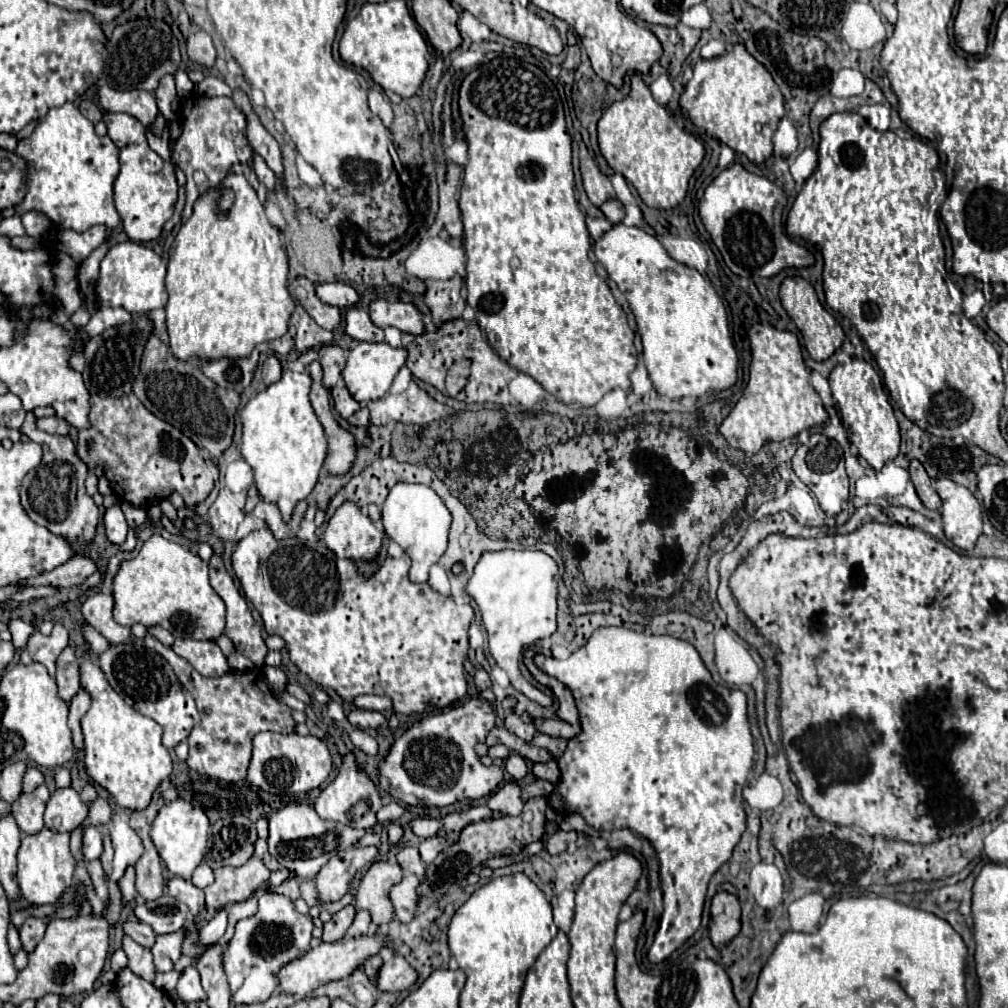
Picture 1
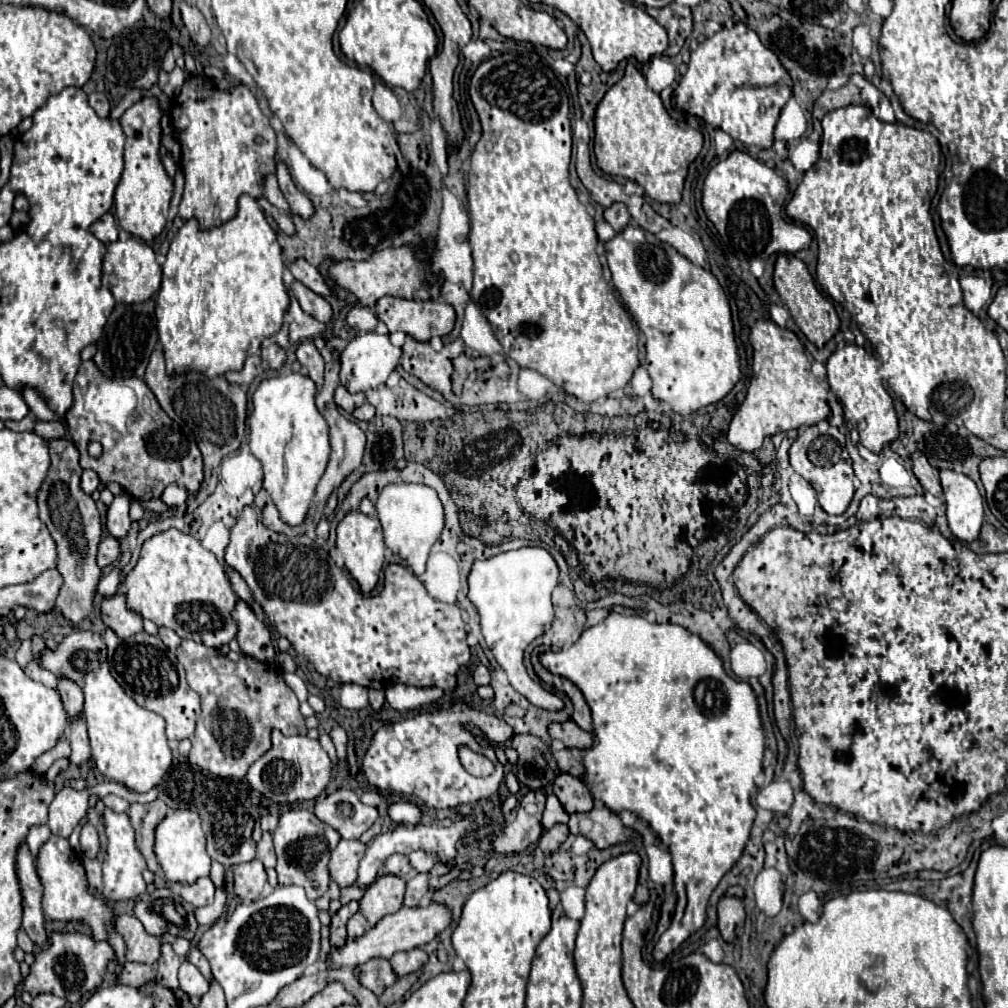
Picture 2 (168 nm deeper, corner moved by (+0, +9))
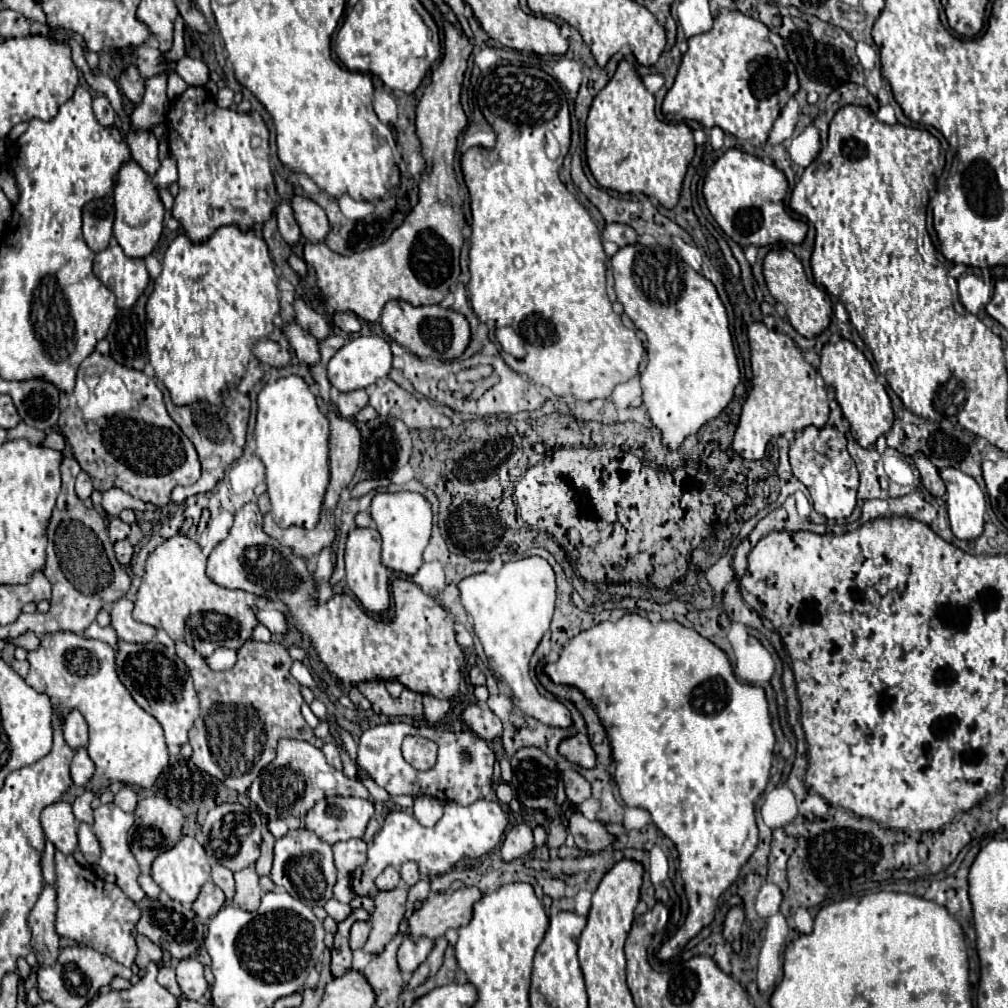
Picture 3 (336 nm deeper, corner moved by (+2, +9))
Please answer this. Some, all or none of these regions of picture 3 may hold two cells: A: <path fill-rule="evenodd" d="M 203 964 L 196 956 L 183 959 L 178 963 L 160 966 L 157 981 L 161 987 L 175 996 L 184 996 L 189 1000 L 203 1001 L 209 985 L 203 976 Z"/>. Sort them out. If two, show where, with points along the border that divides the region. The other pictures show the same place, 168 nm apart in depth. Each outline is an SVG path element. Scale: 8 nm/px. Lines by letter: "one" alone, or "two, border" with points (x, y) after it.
A: two, border (175, 965), (175, 979), (182, 995)

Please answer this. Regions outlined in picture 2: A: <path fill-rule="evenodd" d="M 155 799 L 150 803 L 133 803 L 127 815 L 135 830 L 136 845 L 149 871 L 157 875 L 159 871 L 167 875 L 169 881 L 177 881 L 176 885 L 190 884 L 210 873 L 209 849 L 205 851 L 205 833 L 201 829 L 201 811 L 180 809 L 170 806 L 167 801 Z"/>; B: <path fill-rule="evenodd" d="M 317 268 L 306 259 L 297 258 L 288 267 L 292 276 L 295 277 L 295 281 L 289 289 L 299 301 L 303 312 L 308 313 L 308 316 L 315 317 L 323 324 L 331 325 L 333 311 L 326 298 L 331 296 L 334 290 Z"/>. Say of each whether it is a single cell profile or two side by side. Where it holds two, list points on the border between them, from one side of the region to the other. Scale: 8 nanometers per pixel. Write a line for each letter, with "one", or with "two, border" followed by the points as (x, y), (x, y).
A: two, border (170, 806), (165, 816), (154, 828), (153, 835), (153, 851), (161, 870)
B: two, border (295, 280), (302, 282), (313, 291), (326, 297)

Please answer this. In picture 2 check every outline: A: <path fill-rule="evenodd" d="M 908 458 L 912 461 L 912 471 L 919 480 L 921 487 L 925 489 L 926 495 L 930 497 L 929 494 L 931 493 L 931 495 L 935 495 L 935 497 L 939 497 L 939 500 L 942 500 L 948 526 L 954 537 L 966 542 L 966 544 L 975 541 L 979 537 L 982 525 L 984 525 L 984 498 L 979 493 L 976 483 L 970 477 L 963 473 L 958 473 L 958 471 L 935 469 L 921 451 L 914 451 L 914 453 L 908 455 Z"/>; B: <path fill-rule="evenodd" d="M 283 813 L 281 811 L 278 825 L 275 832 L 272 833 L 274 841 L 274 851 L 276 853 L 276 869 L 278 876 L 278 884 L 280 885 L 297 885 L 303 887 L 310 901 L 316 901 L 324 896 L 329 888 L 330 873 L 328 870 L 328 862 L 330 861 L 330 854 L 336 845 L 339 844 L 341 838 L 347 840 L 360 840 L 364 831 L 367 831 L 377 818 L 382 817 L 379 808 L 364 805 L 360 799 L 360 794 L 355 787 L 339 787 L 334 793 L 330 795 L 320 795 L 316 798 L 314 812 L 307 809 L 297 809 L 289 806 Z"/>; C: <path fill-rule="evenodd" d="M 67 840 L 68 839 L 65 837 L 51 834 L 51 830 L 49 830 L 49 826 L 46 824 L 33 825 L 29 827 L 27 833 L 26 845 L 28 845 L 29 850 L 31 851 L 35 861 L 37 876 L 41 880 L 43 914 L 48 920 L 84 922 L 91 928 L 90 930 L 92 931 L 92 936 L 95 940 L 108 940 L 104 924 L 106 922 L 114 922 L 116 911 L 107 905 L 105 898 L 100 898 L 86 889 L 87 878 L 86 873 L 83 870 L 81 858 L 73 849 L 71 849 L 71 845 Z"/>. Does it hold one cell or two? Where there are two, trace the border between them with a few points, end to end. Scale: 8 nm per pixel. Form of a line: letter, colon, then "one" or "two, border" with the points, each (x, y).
A: two, border (940, 470), (939, 482), (943, 493), (942, 499)
B: two, border (314, 811), (321, 820), (333, 827), (342, 837)
C: two, border (52, 834), (38, 849), (34, 858)

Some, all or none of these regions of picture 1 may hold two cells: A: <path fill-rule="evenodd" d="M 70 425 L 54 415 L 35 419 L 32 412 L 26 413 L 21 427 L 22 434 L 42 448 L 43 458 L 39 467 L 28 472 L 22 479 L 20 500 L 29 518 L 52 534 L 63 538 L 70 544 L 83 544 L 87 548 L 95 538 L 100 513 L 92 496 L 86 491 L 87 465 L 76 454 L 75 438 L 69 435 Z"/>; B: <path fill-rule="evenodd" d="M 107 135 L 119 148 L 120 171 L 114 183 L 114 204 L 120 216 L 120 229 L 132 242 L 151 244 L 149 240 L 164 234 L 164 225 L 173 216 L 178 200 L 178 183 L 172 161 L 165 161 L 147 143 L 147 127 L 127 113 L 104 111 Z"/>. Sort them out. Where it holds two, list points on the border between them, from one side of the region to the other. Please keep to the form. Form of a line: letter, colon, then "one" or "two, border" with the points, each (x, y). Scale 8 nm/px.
A: two, border (36, 419), (35, 426), (38, 429), (48, 433), (68, 435)
B: one

